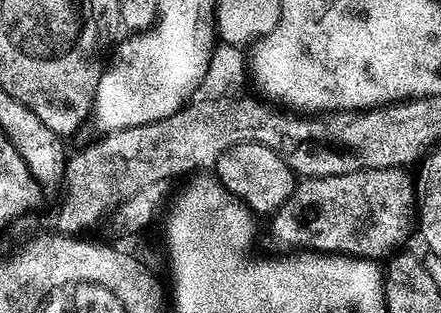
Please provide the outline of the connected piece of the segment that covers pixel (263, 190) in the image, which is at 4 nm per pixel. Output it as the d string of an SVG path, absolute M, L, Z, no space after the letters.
M255 141L228 147L216 159L212 173L233 197L240 198L258 215L261 213L270 215L277 211L288 199L296 184L295 173L288 167L288 163L284 163L278 150L264 147Z

